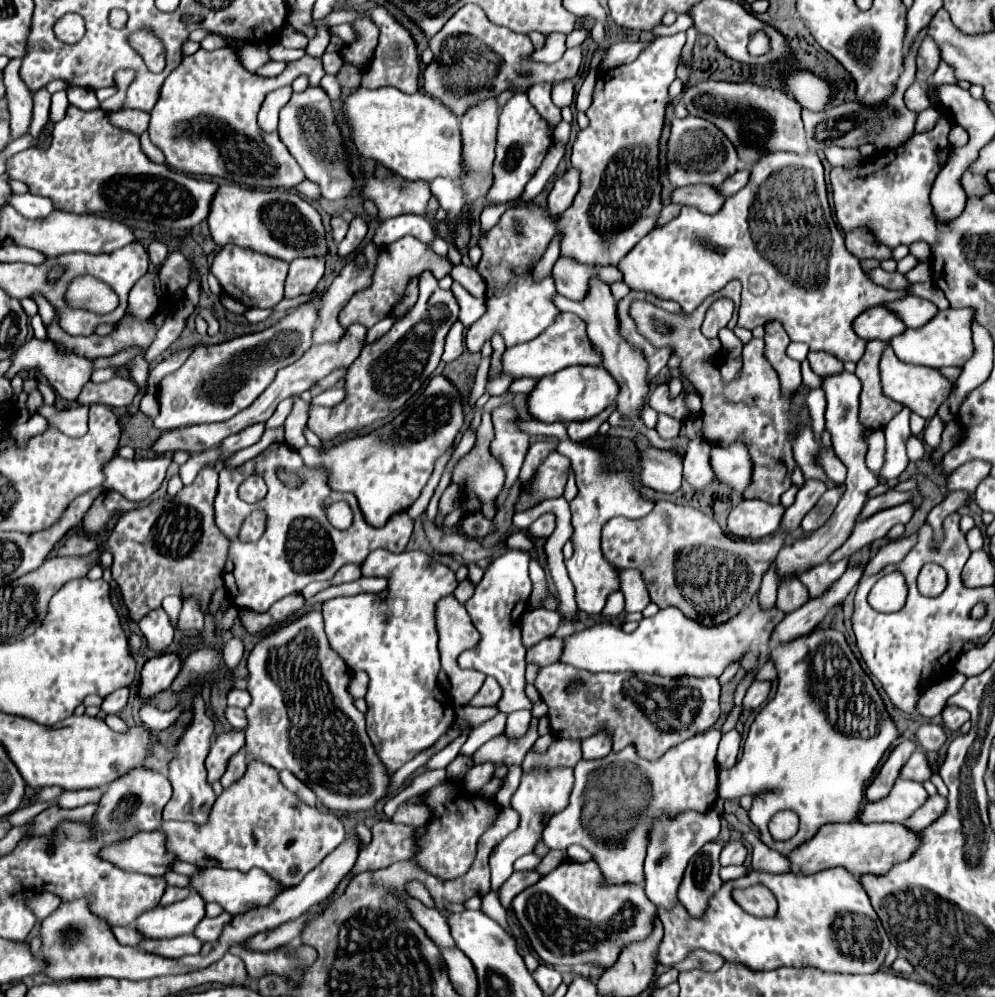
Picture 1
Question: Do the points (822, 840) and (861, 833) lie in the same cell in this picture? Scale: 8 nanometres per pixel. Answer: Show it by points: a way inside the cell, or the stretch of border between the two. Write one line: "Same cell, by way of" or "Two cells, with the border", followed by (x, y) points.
Same cell, by way of (843, 843)

